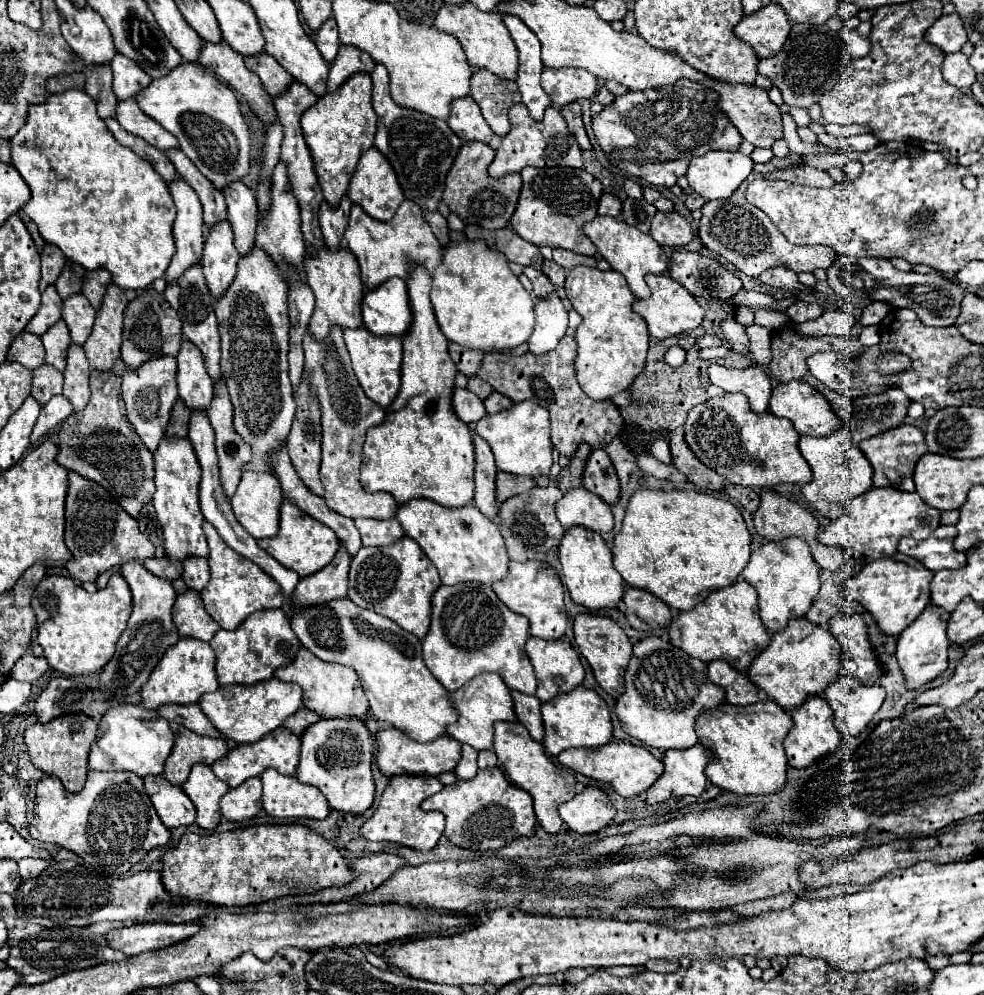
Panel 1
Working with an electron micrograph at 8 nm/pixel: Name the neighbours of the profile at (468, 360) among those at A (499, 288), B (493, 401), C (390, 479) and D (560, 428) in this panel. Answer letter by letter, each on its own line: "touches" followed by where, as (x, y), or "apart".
A: touches (466, 347)
B: apart
C: touches (451, 358)
D: touches (481, 364)

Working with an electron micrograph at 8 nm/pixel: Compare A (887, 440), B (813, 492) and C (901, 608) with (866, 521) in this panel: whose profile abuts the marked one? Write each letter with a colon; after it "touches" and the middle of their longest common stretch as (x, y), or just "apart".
A: touches (894, 488)
B: touches (860, 494)
C: touches (878, 558)

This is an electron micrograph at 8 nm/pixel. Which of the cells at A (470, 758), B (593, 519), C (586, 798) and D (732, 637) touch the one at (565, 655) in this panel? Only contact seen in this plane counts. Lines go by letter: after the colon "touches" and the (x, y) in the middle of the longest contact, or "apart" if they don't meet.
A: apart
B: apart
C: apart
D: apart

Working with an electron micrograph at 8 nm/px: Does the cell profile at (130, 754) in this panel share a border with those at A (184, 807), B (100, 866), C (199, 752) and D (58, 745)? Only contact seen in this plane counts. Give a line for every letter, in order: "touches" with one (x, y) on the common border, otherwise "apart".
A: touches (153, 775)
B: touches (118, 770)
C: touches (171, 748)
D: touches (91, 746)

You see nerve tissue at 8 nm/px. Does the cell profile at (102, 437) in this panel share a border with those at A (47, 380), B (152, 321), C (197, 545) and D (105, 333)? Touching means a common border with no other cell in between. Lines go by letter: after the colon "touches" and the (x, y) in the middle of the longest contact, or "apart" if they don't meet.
A: apart
B: touches (124, 362)
C: touches (153, 476)
D: touches (106, 370)

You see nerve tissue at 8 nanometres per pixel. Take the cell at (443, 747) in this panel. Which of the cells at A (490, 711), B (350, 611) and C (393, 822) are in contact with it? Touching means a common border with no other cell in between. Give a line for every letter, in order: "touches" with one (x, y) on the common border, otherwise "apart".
A: touches (454, 738)
B: touches (413, 738)
C: touches (414, 774)

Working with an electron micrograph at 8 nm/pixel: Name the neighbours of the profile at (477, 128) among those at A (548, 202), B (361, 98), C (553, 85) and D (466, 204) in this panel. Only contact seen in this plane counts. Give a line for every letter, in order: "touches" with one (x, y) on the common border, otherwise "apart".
A: apart
B: apart
C: apart
D: touches (477, 140)

